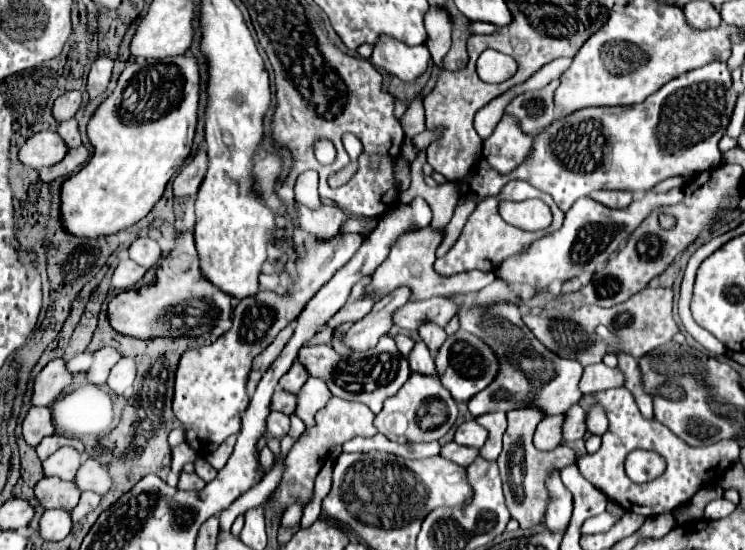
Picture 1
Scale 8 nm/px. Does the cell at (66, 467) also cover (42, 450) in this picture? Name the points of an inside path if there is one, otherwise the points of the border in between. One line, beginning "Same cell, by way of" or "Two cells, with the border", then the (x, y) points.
Two cells, with the border (42, 462), (64, 446), (74, 447), (84, 453)

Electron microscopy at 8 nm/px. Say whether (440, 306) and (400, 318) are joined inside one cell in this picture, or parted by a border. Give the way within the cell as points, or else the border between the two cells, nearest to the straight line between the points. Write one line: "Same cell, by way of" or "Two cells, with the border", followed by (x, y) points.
Same cell, by way of (406, 312)

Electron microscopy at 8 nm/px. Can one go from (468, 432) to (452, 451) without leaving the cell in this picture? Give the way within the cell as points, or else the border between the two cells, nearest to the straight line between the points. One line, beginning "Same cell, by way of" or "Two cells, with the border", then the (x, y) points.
Two cells, with the border (454, 440), (455, 443), (458, 443), (459, 445), (476, 447), (480, 450)

